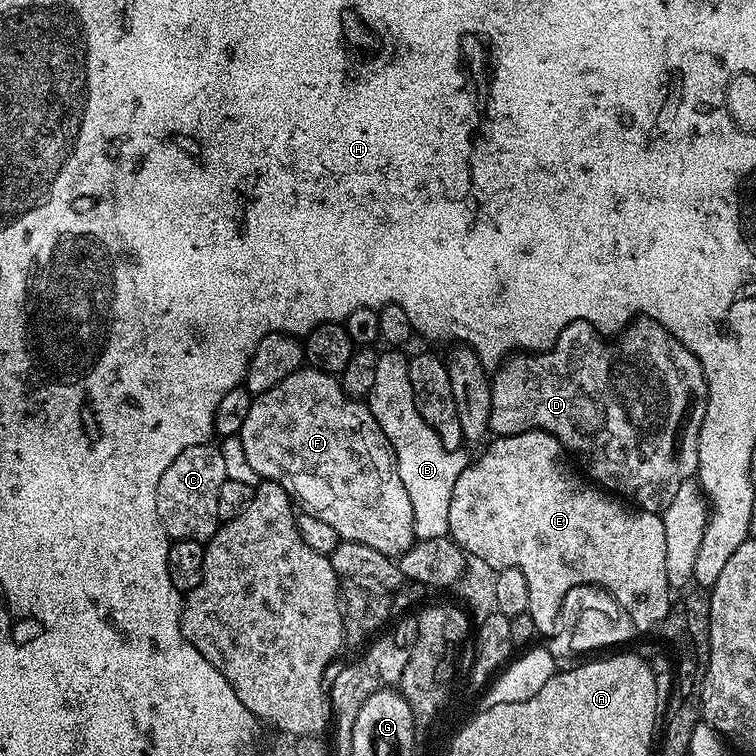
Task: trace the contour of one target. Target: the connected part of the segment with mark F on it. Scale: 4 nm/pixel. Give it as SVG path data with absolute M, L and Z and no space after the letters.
M302 366L296 372L291 372L285 380L275 384L270 390L259 393L250 406L250 414L246 414L246 422L242 422L238 443L240 443L241 450L244 451L245 462L257 472L257 477L260 480L272 480L274 483L282 485L290 493L293 501L299 507L300 504L304 507L301 509L307 515L334 526L334 530L339 534L341 540L374 546L374 550L393 558L401 557L416 540L414 534L414 506L410 506L410 494L406 494L406 486L402 486L402 478L398 478L396 458L392 454L392 447L388 445L386 434L382 434L382 430L378 426L374 414L369 410L367 403L363 399L349 396L344 390L344 385L340 383L335 375L311 366Z

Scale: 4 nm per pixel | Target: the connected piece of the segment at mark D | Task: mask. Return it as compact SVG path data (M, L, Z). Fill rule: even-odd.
M637 318L613 340L602 338L601 333L597 332L591 324L579 320L576 324L566 326L566 330L562 330L562 334L557 338L556 345L549 348L548 351L509 356L503 364L499 365L498 371L491 377L491 381L492 405L490 406L488 426L493 437L513 436L533 430L548 432L575 459L577 456L584 463L585 469L583 468L583 471L599 487L631 502L635 507L643 508L646 512L662 513L664 508L670 505L670 500L677 493L678 486L696 476L696 467L698 466L698 442L696 439L700 433L704 411L708 405L708 384L704 380L704 371L696 355L686 346L682 346L682 342L678 338L674 338L672 332L667 332L657 320Z

